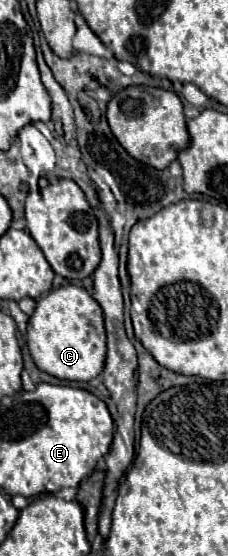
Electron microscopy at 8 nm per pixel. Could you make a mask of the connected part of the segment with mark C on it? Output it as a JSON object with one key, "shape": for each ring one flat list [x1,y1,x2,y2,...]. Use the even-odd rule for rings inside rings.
{"shape":[[65,284,39,298,27,324,27,346,37,368,61,380,89,382,95,378,105,366,105,342,101,306,75,284]]}

